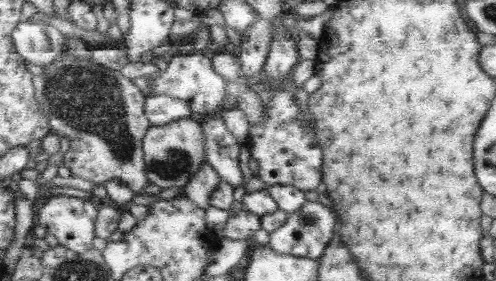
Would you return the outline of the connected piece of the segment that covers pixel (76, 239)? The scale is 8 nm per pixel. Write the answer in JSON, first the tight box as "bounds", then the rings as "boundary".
{"bounds":[35,192,100,253],"boundary":[[[55,192],[35,209],[38,213],[39,223],[47,231],[55,235],[60,246],[67,247],[77,253],[85,253],[95,248],[97,240],[97,222],[100,219],[100,209],[97,209],[97,200],[79,197],[67,197]]]}

